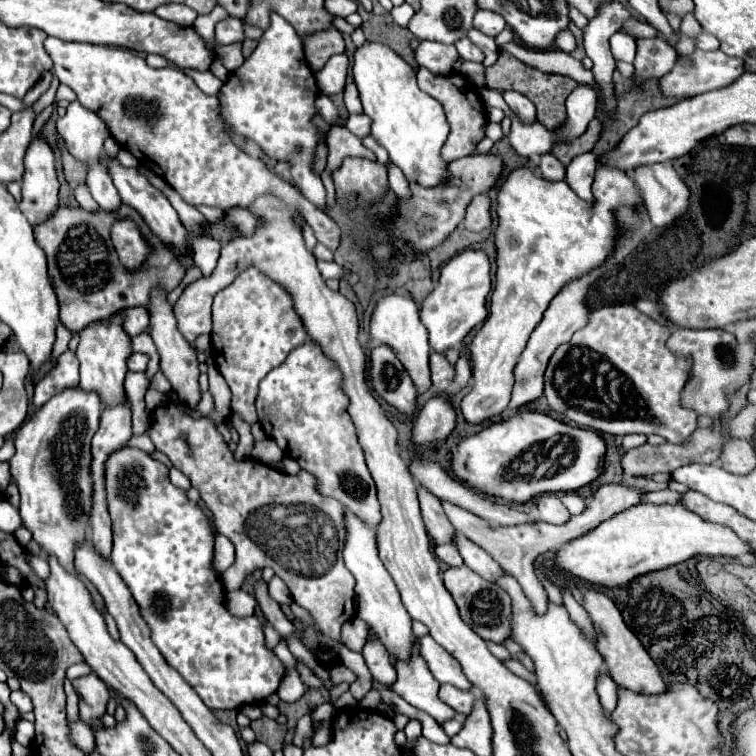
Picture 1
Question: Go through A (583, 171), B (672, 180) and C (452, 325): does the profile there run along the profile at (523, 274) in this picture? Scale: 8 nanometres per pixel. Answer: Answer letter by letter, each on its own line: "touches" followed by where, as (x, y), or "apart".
A: touches (591, 189)
B: touches (637, 189)
C: touches (485, 317)

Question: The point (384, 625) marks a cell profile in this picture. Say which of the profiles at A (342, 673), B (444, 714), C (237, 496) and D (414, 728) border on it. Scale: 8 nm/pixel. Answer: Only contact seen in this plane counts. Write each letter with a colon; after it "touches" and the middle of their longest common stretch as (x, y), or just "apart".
A: apart
B: touches (406, 660)
C: touches (346, 566)
D: apart

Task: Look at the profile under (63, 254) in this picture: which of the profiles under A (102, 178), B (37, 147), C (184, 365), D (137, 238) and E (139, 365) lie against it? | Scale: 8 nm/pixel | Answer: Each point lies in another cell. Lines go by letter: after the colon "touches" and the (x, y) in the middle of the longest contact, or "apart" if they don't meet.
A: touches (109, 209)
B: touches (47, 216)
C: touches (153, 291)
D: touches (117, 255)
E: apart

